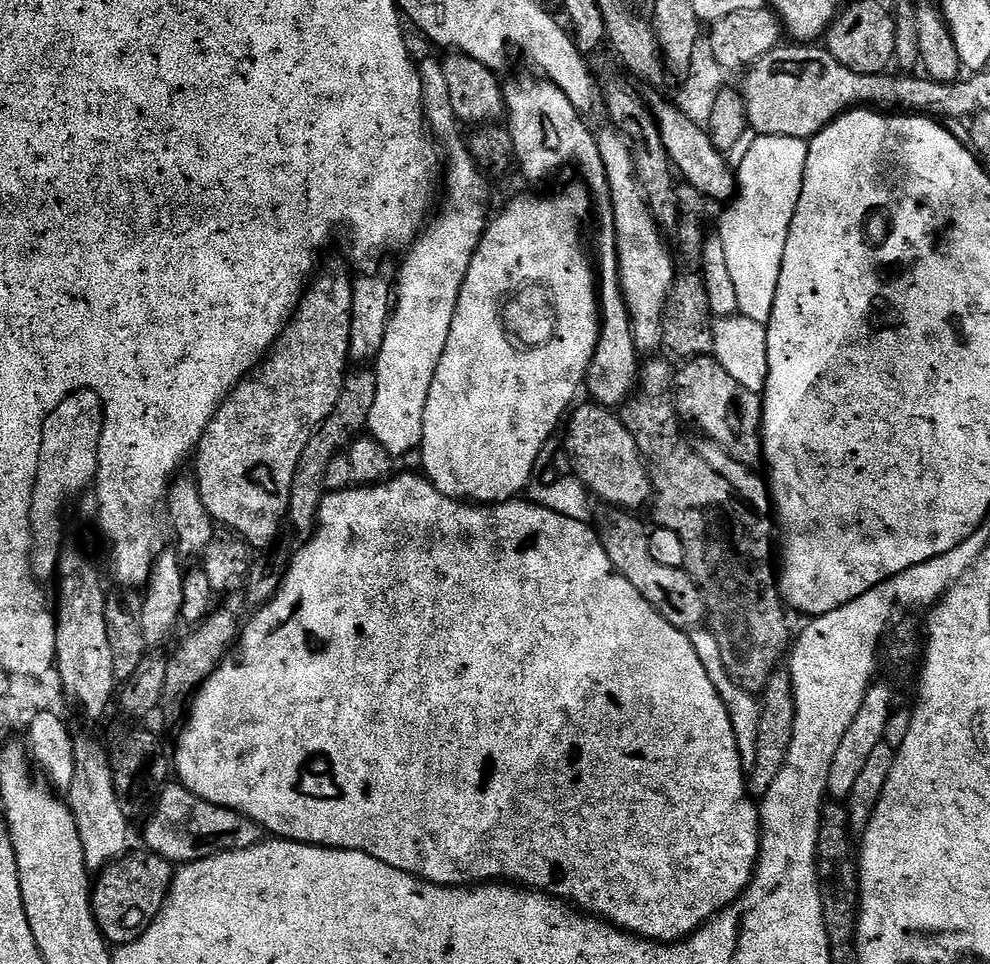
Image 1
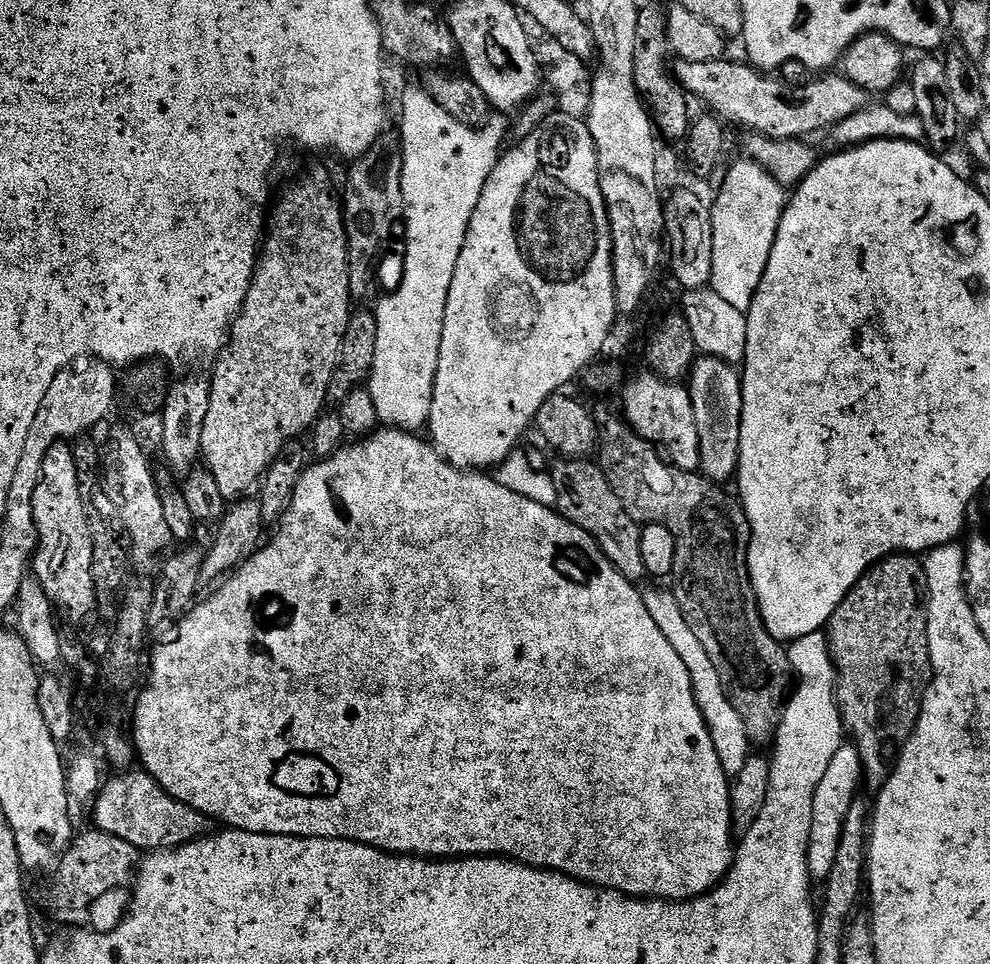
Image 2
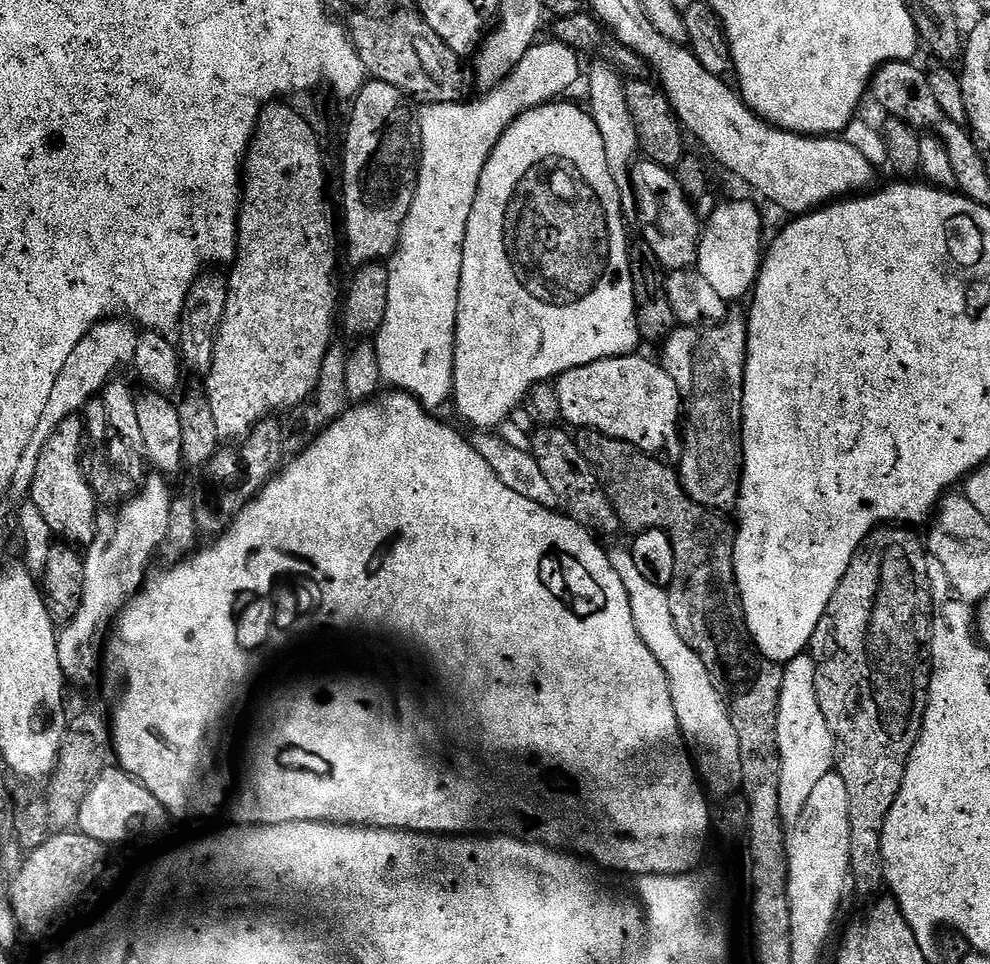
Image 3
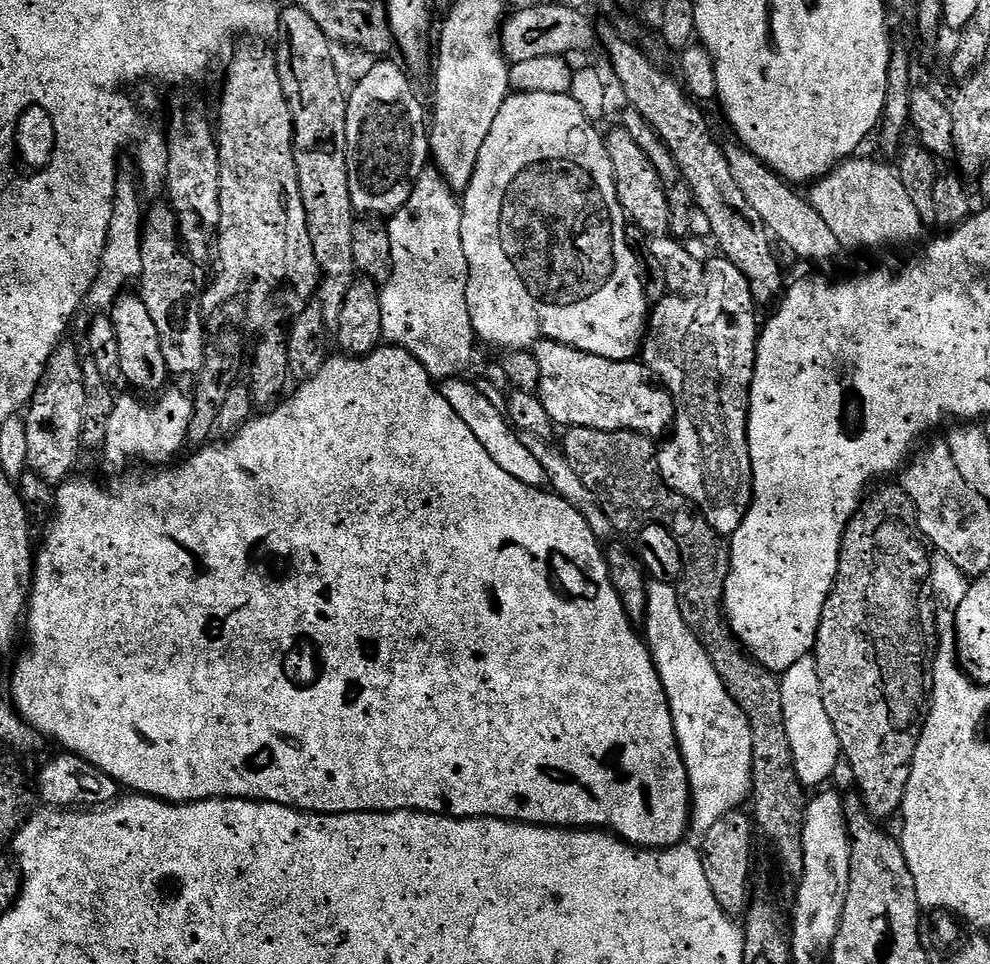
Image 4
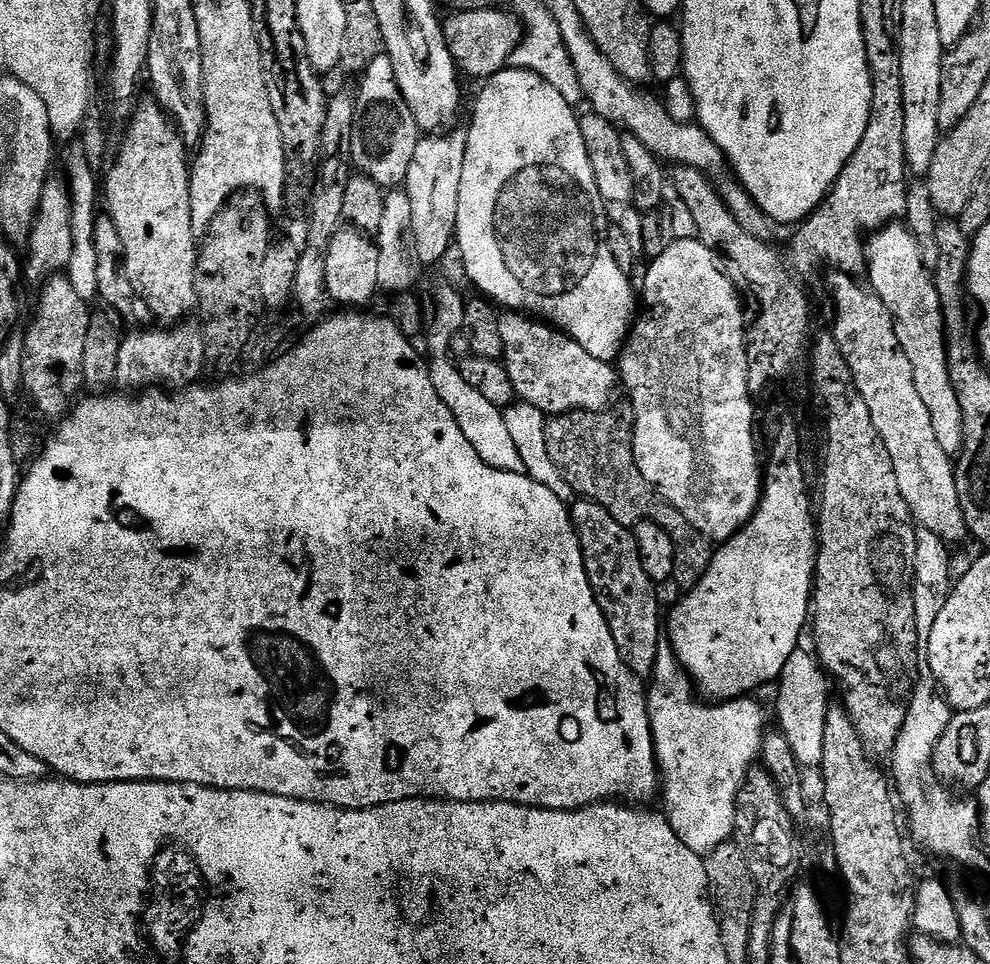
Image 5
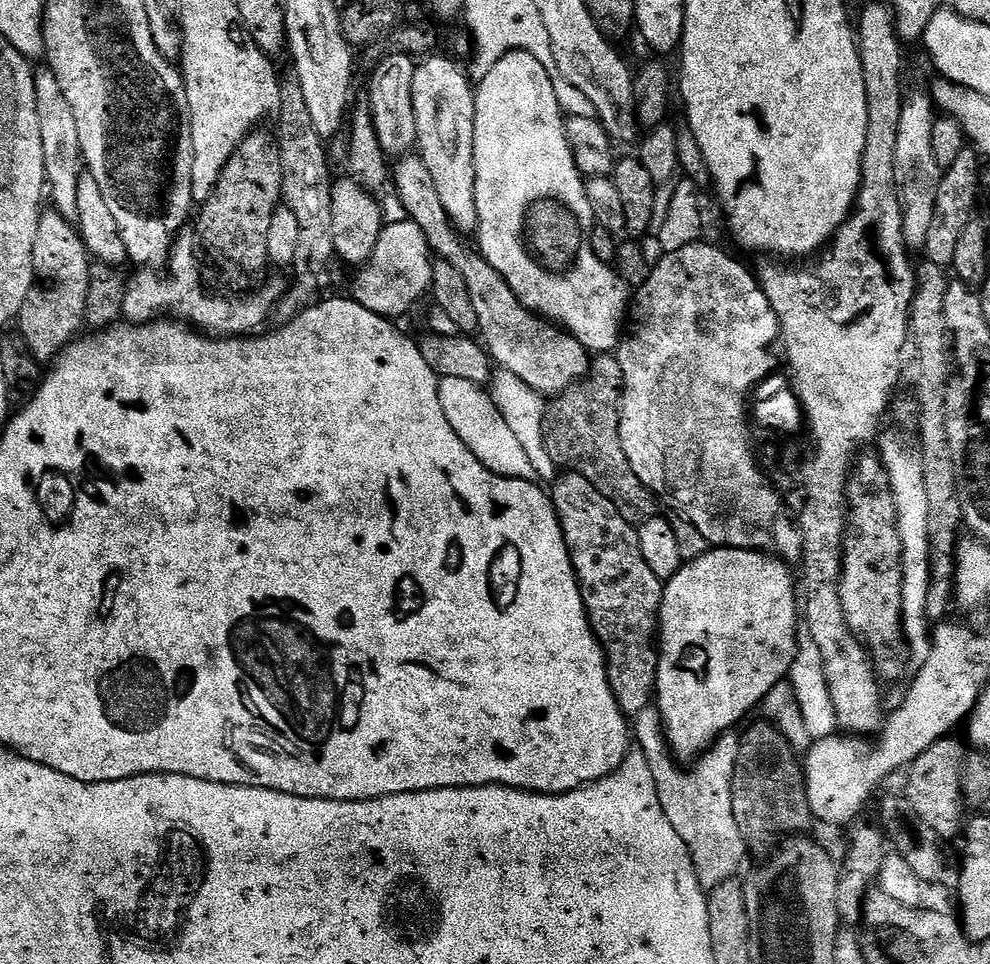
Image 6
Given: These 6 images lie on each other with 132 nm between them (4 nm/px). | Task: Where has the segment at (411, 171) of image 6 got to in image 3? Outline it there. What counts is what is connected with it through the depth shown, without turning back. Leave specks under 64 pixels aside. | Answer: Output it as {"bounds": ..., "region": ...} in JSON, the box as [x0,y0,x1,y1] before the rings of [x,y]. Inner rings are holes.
{"bounds":[554,355,684,462],"region":[[[640,355],[611,356],[605,360],[590,362],[586,366],[570,368],[563,372],[554,384],[558,394],[560,415],[565,425],[573,424],[573,429],[593,428],[607,436],[625,440],[643,452],[667,458],[672,462],[679,461],[680,455],[684,453],[680,391],[674,378],[670,378],[670,374],[664,367],[657,361],[655,364],[654,361]]]}

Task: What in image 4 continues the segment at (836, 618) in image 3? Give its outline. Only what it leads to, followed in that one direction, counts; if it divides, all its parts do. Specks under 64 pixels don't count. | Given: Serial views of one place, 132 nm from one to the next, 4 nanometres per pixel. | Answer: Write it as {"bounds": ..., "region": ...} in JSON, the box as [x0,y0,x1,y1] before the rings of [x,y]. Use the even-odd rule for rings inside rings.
{"bounds":[814,484,934,822],"region":[[[888,484],[885,488],[880,488],[877,492],[869,491],[867,495],[860,500],[856,511],[852,514],[852,520],[849,521],[844,531],[844,537],[842,538],[842,544],[840,546],[840,560],[837,562],[836,579],[832,581],[832,592],[826,598],[826,606],[822,610],[822,618],[818,622],[818,630],[816,631],[816,647],[814,649],[814,655],[816,657],[816,665],[818,666],[818,682],[822,686],[822,706],[826,706],[826,714],[830,714],[830,722],[834,726],[834,734],[838,734],[838,742],[840,743],[840,751],[843,759],[848,760],[848,768],[852,771],[852,776],[856,779],[855,791],[858,793],[865,812],[877,822],[885,822],[893,815],[894,817],[899,813],[902,802],[904,801],[904,795],[906,794],[906,782],[908,781],[908,772],[912,769],[912,759],[914,758],[914,750],[916,749],[916,741],[920,739],[920,731],[924,728],[924,717],[926,715],[926,709],[930,703],[930,640],[928,644],[928,632],[933,631],[934,628],[934,588],[930,583],[932,579],[932,561],[929,559],[930,552],[926,547],[926,541],[920,534],[920,527],[916,524],[916,511],[914,506],[910,502],[910,498],[905,494],[903,487],[897,486],[896,488],[892,484]]]}

